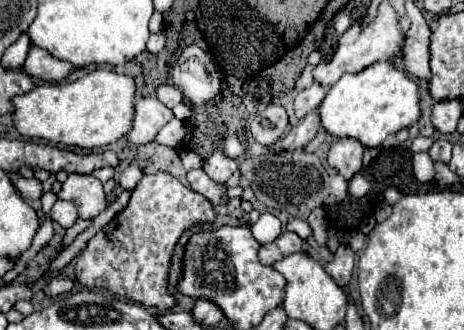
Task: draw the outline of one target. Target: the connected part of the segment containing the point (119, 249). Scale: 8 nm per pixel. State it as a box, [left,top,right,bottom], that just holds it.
[75,174,215,312]

